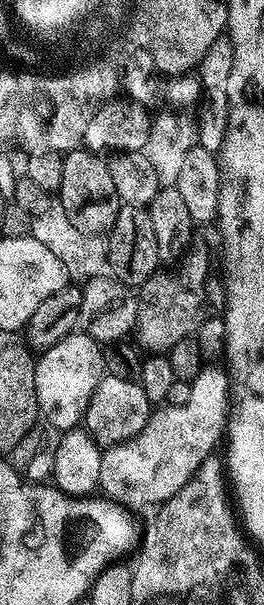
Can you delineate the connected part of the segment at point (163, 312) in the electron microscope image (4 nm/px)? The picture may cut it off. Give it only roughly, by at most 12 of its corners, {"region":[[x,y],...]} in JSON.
{"region":[[206,226],[178,276],[142,284],[137,343],[169,353],[226,311],[224,276]]}

